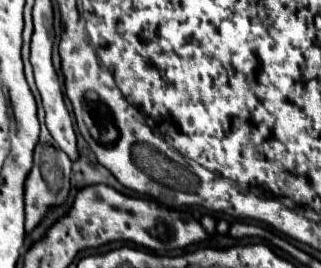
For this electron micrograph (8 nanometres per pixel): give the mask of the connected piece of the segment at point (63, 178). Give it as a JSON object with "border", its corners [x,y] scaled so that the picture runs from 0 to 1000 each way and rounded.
{"border":[[[106,340],[106,354],[118,377],[118,444],[131,466],[131,496],[125,496],[125,526],[106,563],[106,623],[81,668],[81,869],[100,869],[125,840],[150,780],[206,757],[212,720],[218,720],[218,646],[224,646],[224,601],[193,556],[174,556],[174,534],[137,466],[137,422],[125,399],[118,347]]]}

